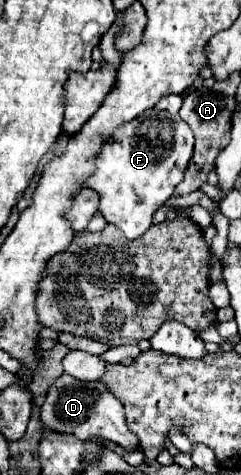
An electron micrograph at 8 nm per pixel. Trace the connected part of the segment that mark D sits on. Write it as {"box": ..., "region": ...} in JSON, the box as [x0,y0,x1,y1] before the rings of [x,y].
{"box":[41,374,139,450],"region":[[[69,374],[59,376],[45,398],[45,404],[41,406],[41,426],[43,430],[59,432],[59,434],[73,434],[79,440],[103,440],[119,444],[125,450],[139,450],[139,438],[127,428],[125,416],[123,416],[123,404],[103,388],[99,382],[83,382]]]}

